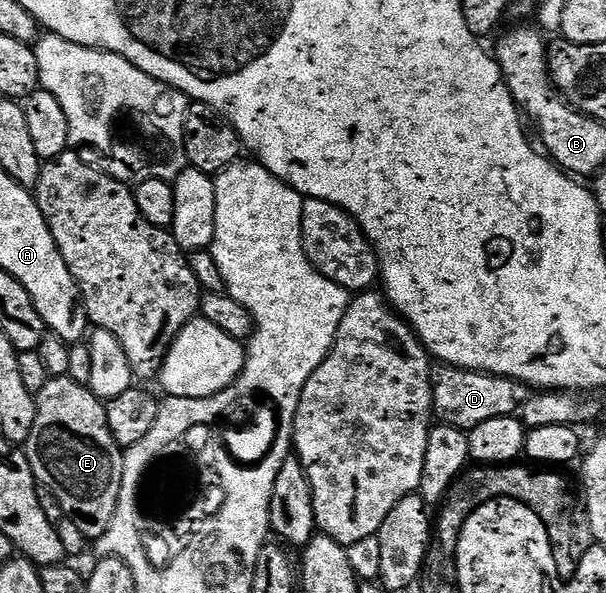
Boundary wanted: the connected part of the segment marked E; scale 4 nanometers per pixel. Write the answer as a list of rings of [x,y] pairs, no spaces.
[[[67,376],[50,378],[47,386],[36,393],[37,417],[31,430],[28,442],[23,445],[25,457],[33,471],[38,485],[51,490],[65,511],[66,517],[83,530],[83,534],[91,542],[95,542],[111,526],[111,518],[115,518],[115,510],[119,506],[119,490],[123,486],[123,458],[125,453],[115,442],[111,430],[107,426],[105,404],[88,386],[75,382]]]

